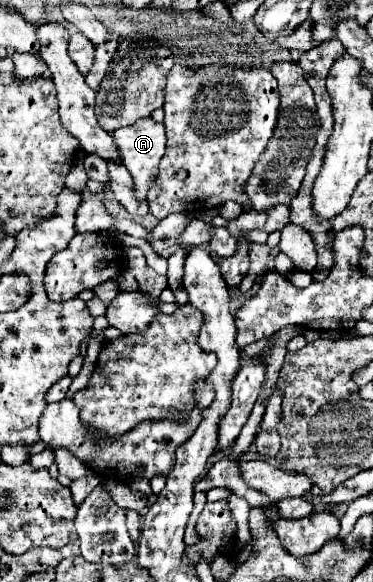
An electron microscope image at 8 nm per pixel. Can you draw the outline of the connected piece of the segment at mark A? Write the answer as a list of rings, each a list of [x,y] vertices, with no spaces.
[[[150,116],[136,120],[132,126],[124,126],[112,132],[122,152],[124,166],[134,178],[136,196],[144,198],[158,174],[160,158],[166,148],[166,132],[162,122],[154,122]]]

